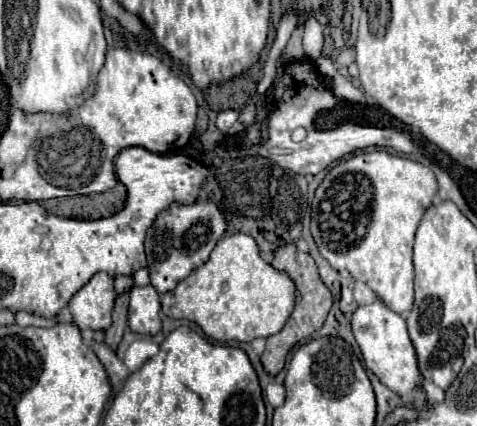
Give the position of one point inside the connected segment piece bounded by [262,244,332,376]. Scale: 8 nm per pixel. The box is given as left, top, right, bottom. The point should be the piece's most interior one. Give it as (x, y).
(313, 299)

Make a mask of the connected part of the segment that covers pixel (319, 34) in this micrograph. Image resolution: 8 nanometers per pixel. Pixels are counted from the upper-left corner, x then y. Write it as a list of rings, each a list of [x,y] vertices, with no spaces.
[[[316,20],[306,22],[304,32],[304,52],[308,58],[318,60],[322,56],[322,44],[324,44],[324,28]]]

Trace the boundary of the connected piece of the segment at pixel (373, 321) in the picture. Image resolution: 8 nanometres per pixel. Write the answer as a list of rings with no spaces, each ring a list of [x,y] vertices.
[[[374,302],[370,306],[358,306],[352,318],[352,332],[354,332],[356,342],[360,344],[366,368],[372,370],[384,386],[388,386],[396,394],[422,392],[424,378],[420,378],[416,350],[408,336],[406,320],[400,314],[396,314],[394,310],[388,310],[384,302]]]

